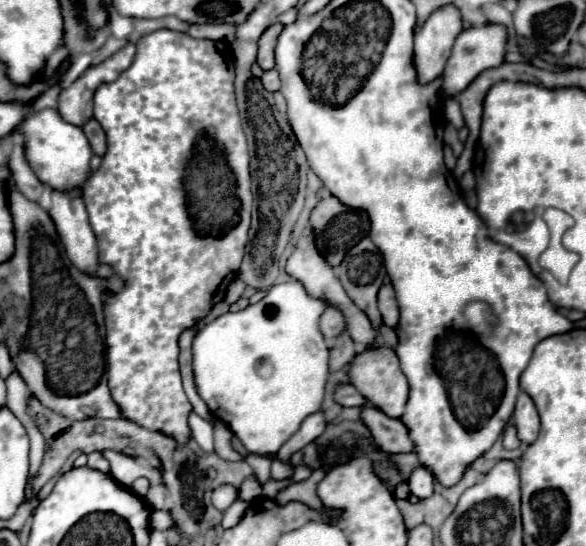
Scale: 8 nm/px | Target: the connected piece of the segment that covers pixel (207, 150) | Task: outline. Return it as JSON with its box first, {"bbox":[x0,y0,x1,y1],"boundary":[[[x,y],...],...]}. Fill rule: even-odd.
{"bbox":[84,28,254,444],"boundary":[[[162,28],[162,30],[154,30],[154,32],[150,32],[150,34],[146,34],[146,36],[142,36],[138,42],[136,42],[136,58],[134,58],[134,62],[132,62],[132,66],[130,68],[126,68],[114,82],[108,82],[108,84],[100,84],[98,88],[96,88],[96,94],[94,94],[94,118],[102,124],[102,128],[104,128],[104,132],[106,132],[106,142],[108,142],[108,150],[106,150],[106,154],[102,156],[102,164],[100,164],[100,168],[98,170],[94,170],[90,176],[88,176],[88,180],[86,180],[86,184],[84,184],[84,202],[86,202],[86,210],[88,210],[88,214],[90,214],[90,226],[92,226],[92,230],[94,230],[94,234],[96,234],[96,242],[98,242],[98,258],[100,258],[100,262],[104,262],[104,264],[110,264],[112,266],[112,270],[114,270],[114,274],[122,280],[122,284],[124,284],[124,288],[118,292],[118,294],[110,294],[110,296],[106,296],[104,298],[104,324],[106,324],[106,354],[108,354],[108,386],[110,386],[110,394],[112,394],[112,398],[114,398],[114,402],[118,404],[118,408],[120,408],[120,412],[122,412],[122,418],[126,418],[126,420],[130,420],[130,422],[136,422],[138,426],[144,426],[144,428],[150,428],[150,430],[156,430],[156,432],[162,432],[162,434],[166,434],[166,436],[170,436],[170,438],[174,438],[174,440],[178,440],[178,444],[186,444],[186,440],[190,440],[190,426],[188,426],[188,416],[190,416],[190,412],[192,412],[192,404],[188,402],[188,398],[186,398],[186,394],[184,394],[184,388],[182,388],[182,378],[180,378],[180,366],[178,366],[178,354],[180,354],[180,348],[178,348],[178,336],[186,330],[186,328],[190,328],[190,326],[194,326],[194,324],[198,324],[210,310],[212,310],[212,306],[214,304],[218,304],[218,302],[222,302],[224,300],[224,296],[226,296],[226,288],[228,288],[228,284],[238,276],[238,268],[240,268],[240,262],[242,262],[242,258],[244,258],[244,248],[246,248],[246,240],[248,240],[248,230],[250,230],[250,222],[251,222],[251,214],[254,207],[254,194],[251,190],[251,177],[250,177],[250,157],[248,152],[248,144],[246,140],[246,136],[244,136],[244,130],[242,130],[242,124],[240,124],[240,114],[238,114],[238,108],[236,108],[236,94],[234,94],[234,62],[232,62],[232,52],[230,52],[230,48],[224,44],[224,42],[216,42],[216,40],[208,40],[208,38],[202,38],[202,40],[196,40],[196,38],[190,38],[190,36],[186,36],[184,32],[174,32],[174,30],[166,30],[166,28]],[[202,132],[208,132],[212,138],[216,138],[224,148],[226,148],[226,156],[222,156],[222,148],[218,148],[218,144],[214,144],[214,140],[210,140],[210,136],[200,136]],[[184,164],[186,164],[186,178],[184,178],[184,184],[186,184],[186,198],[184,198],[184,188],[182,188],[182,172],[184,172]],[[230,168],[234,170],[234,174],[236,174],[236,178],[238,178],[238,198],[242,200],[242,210],[240,210],[240,200],[234,200],[234,174],[230,172]],[[212,228],[216,228],[220,234],[226,230],[226,228],[230,228],[224,236],[218,236],[216,232],[212,232],[212,236],[204,236],[204,234],[208,234]]]}

